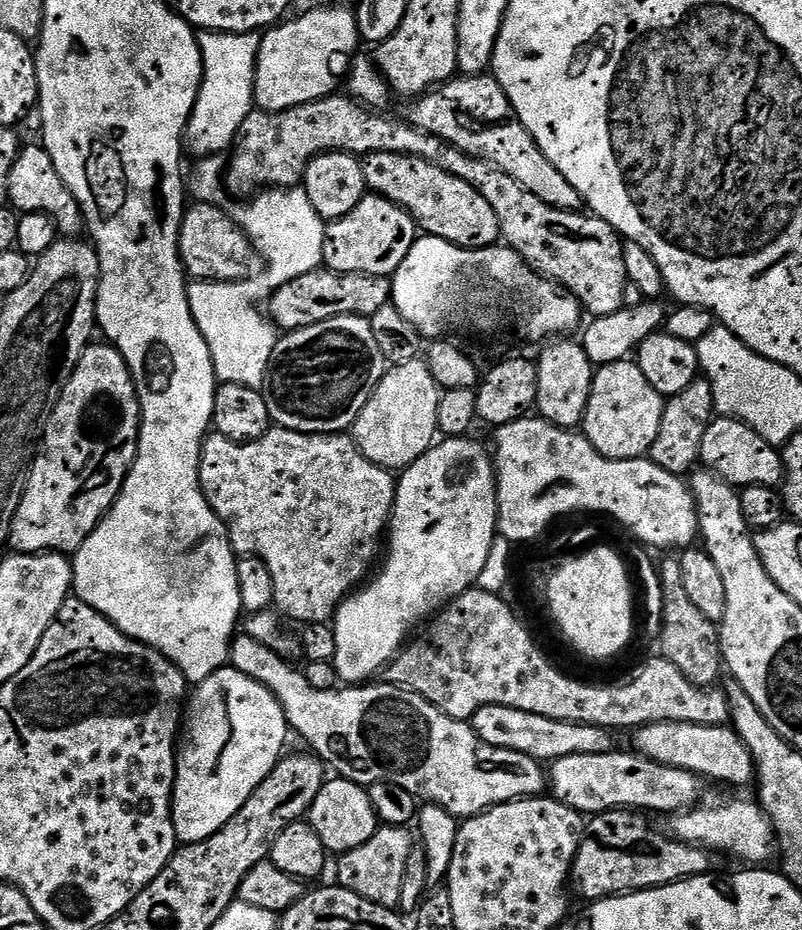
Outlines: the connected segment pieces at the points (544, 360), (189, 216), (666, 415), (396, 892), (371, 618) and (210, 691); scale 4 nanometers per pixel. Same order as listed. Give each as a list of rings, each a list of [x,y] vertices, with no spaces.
[[[556,338],[541,347],[544,349],[536,360],[538,398],[535,411],[554,426],[576,430],[583,425],[586,406],[590,402],[594,365],[583,343],[574,339]]]
[[[196,202],[185,211],[182,230],[180,231],[180,260],[184,263],[185,273],[193,281],[203,282],[206,280],[221,280],[222,282],[234,282],[235,280],[247,280],[253,271],[252,259],[257,259],[258,253],[252,247],[248,235],[243,227],[237,224],[231,215],[228,216],[220,209],[219,203],[206,204]]]
[[[698,378],[682,390],[682,394],[667,397],[662,414],[662,426],[658,426],[658,438],[654,438],[654,446],[650,458],[662,470],[670,470],[670,474],[681,478],[687,477],[700,464],[702,437],[706,434],[706,426],[714,419],[714,390],[712,383],[706,378]]]
[[[385,824],[376,829],[370,842],[362,842],[362,846],[354,846],[354,850],[339,853],[335,883],[366,898],[366,902],[374,902],[383,908],[399,909],[406,862],[410,862],[414,847],[414,841],[408,831],[407,827],[399,824]]]
[[[441,439],[433,443],[422,458],[399,473],[396,504],[392,508],[390,531],[386,536],[384,569],[376,577],[373,575],[359,590],[353,591],[337,608],[334,617],[338,638],[334,663],[345,685],[360,686],[371,681],[375,672],[383,673],[404,647],[409,639],[408,631],[415,624],[423,625],[429,618],[435,617],[445,604],[456,600],[479,581],[482,566],[486,566],[486,558],[490,558],[492,543],[498,535],[498,502],[493,453],[489,449],[487,452],[478,441],[472,439]]]
[[[231,666],[222,667],[210,674],[210,678],[195,685],[186,704],[186,715],[182,720],[182,739],[176,753],[172,821],[177,841],[181,845],[193,844],[218,834],[218,830],[222,830],[222,826],[226,826],[226,822],[230,822],[230,818],[234,818],[234,814],[242,810],[250,794],[258,790],[270,770],[274,770],[276,763],[285,755],[284,743],[287,742],[288,736],[290,737],[288,719],[285,718],[282,706],[276,701],[274,694],[266,685],[259,684],[238,669]]]

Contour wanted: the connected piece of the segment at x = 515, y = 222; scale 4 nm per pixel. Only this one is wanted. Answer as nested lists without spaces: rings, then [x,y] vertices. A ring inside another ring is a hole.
[[[333,94],[306,102],[302,106],[294,106],[285,112],[261,112],[254,110],[242,122],[240,135],[230,152],[230,163],[226,168],[226,188],[240,198],[248,198],[261,190],[273,188],[295,188],[301,183],[308,169],[308,163],[323,152],[351,152],[353,156],[365,157],[369,152],[389,152],[390,154],[406,154],[414,158],[422,158],[458,178],[462,182],[470,182],[490,206],[494,206],[494,214],[498,214],[500,234],[503,243],[511,251],[527,263],[531,264],[541,276],[547,276],[555,284],[561,284],[577,297],[583,305],[583,311],[589,317],[609,316],[624,307],[624,287],[628,285],[626,262],[624,261],[624,244],[614,229],[595,214],[583,216],[583,211],[567,212],[554,206],[546,206],[542,198],[530,194],[526,186],[522,186],[510,174],[498,170],[490,162],[477,156],[466,154],[455,148],[450,142],[408,123],[407,119],[396,116],[384,116],[383,111],[373,110],[352,99],[347,94]]]

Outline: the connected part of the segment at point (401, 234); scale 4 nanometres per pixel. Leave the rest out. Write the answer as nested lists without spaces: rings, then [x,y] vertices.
[[[365,194],[362,202],[358,202],[358,206],[354,206],[354,210],[346,214],[346,218],[333,220],[325,227],[323,267],[342,274],[374,274],[391,278],[398,270],[398,266],[402,266],[402,258],[410,254],[410,246],[414,246],[417,235],[416,223],[409,212],[402,210],[385,196]]]

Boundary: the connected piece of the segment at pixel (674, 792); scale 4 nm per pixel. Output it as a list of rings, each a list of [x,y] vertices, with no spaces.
[[[635,750],[570,754],[566,758],[558,758],[551,761],[546,780],[555,799],[589,817],[599,816],[602,812],[615,812],[617,808],[643,810],[648,814],[679,814],[691,809],[701,799],[701,777],[695,776],[693,772],[654,762]]]

